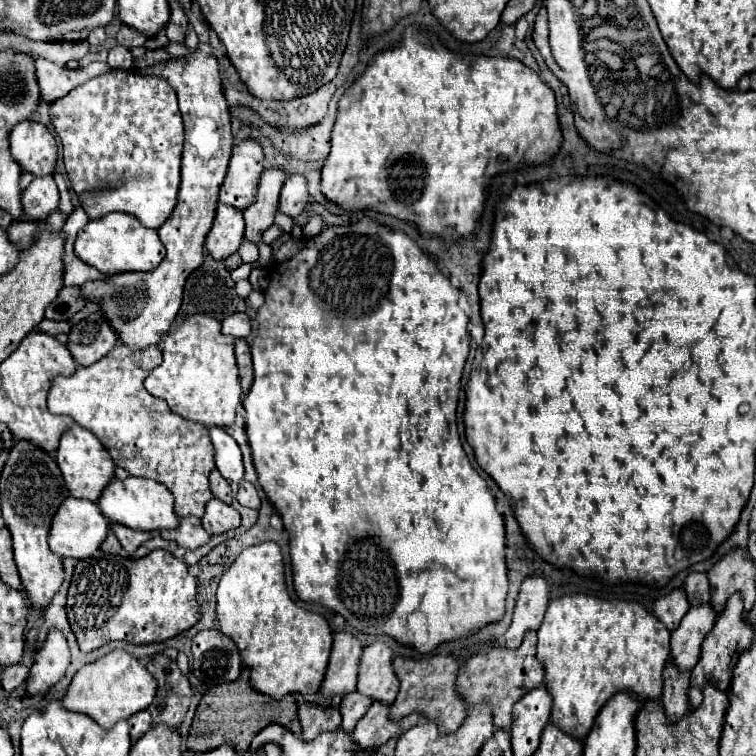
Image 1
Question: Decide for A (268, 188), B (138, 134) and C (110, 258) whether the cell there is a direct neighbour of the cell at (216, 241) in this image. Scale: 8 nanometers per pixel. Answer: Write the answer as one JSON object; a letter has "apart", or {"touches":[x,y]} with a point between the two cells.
{"A":{"touches":[244,224]},"B":"apart","C":"apart"}

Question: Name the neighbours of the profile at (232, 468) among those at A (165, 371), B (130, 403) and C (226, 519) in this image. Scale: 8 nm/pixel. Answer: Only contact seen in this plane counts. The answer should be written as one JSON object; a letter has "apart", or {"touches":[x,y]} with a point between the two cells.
{"A":{"touches":[217,425]},"B":{"touches":[212,446]},"C":"apart"}

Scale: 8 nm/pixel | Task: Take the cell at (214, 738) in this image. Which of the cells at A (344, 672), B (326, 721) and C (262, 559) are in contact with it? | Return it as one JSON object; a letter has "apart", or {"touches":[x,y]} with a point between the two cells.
{"A":"apart","B":{"touches":[297,714]},"C":{"touches":[267,694]}}

